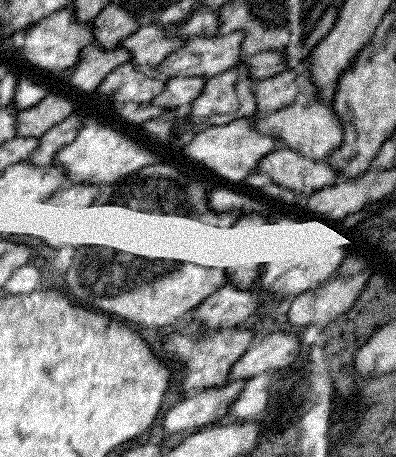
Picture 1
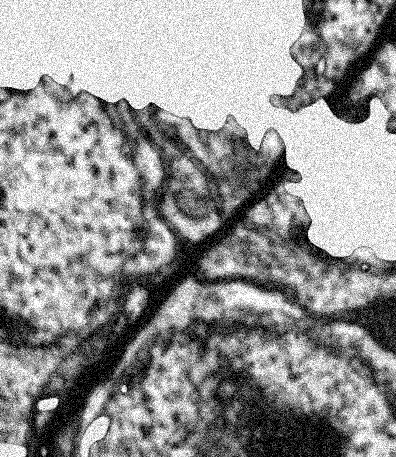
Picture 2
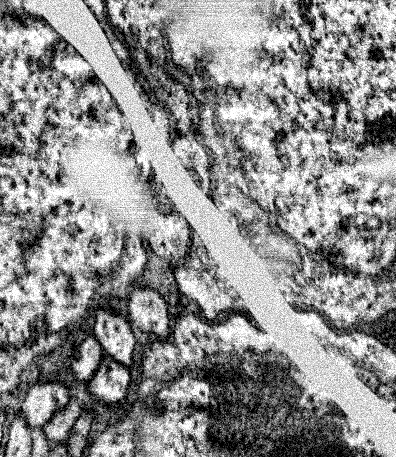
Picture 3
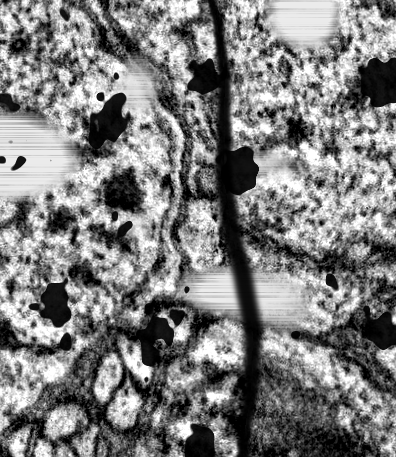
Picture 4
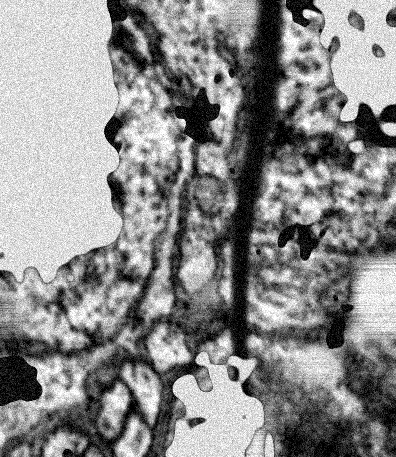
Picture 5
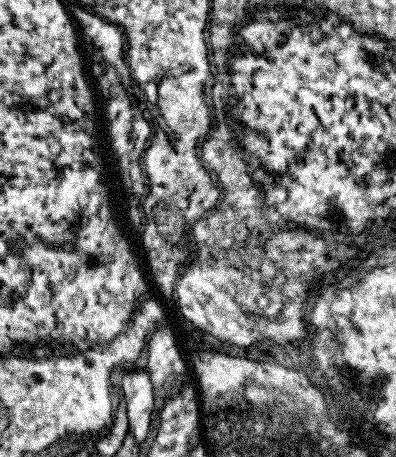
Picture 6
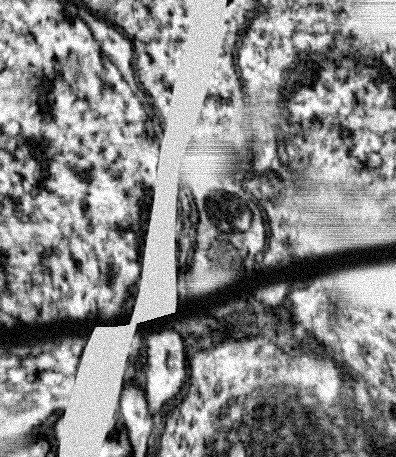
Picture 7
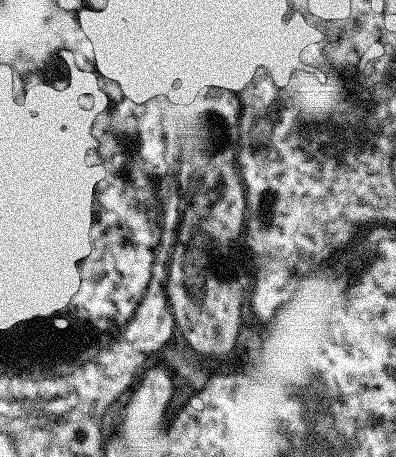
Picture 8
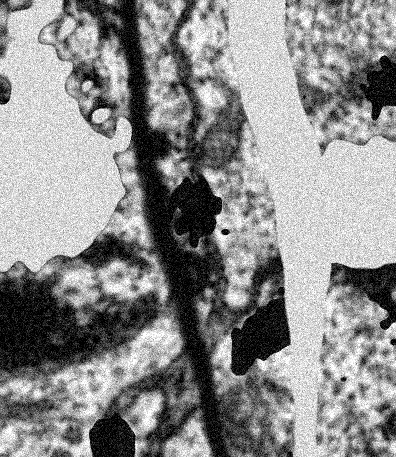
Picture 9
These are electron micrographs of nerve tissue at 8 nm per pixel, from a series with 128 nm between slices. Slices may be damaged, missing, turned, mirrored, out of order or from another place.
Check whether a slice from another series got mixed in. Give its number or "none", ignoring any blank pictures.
1

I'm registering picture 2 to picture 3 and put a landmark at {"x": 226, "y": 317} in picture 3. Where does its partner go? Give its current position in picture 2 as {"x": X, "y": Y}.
{"x": 229, "y": 291}

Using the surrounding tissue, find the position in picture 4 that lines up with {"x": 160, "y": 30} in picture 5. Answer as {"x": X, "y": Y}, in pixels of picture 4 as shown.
{"x": 143, "y": 32}

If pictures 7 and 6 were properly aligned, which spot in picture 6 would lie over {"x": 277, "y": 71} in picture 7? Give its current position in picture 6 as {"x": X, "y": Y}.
{"x": 244, "y": 43}

